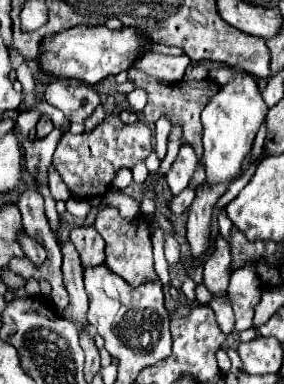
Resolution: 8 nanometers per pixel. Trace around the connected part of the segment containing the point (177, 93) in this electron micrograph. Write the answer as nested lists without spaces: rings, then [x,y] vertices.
[[[128,71],[128,79],[132,79],[136,83],[136,87],[146,89],[148,93],[148,103],[144,107],[144,119],[148,123],[154,123],[160,115],[168,115],[172,119],[172,123],[180,123],[184,127],[184,135],[182,135],[182,143],[192,143],[192,147],[196,147],[198,159],[200,159],[200,139],[202,139],[202,121],[200,121],[200,113],[202,109],[208,105],[208,101],[216,95],[216,91],[220,89],[220,85],[214,79],[202,79],[202,81],[178,81],[178,83],[170,83],[170,85],[160,85],[159,80],[154,79],[140,71]]]

